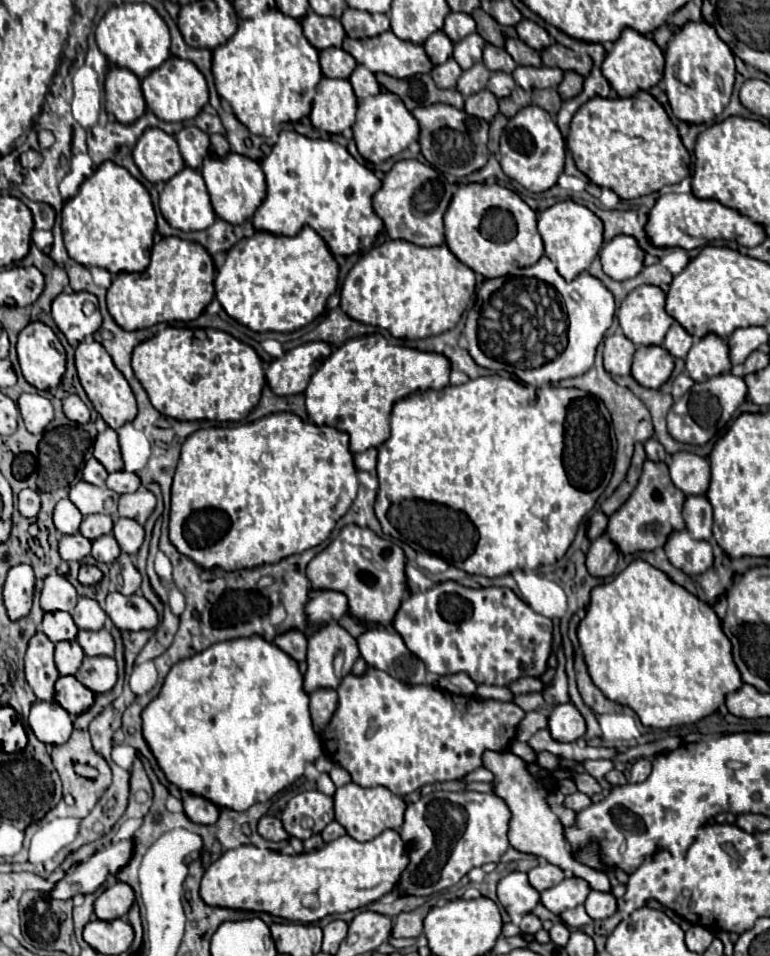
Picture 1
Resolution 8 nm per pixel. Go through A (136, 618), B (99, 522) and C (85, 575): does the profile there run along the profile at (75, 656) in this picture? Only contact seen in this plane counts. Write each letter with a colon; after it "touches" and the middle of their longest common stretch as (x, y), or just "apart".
A: apart
B: apart
C: apart

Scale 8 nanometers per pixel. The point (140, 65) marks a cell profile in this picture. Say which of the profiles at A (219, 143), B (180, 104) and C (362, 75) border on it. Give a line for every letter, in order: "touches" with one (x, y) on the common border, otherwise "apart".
A: apart
B: touches (156, 67)
C: apart

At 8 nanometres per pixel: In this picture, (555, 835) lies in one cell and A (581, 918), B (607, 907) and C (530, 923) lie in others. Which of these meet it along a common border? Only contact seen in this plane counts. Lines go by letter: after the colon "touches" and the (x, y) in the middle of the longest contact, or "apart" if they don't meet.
A: apart
B: touches (600, 891)
C: apart

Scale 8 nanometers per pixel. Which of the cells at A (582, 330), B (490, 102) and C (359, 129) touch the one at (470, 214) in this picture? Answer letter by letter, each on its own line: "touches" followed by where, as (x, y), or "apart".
A: touches (536, 261)
B: apart
C: apart

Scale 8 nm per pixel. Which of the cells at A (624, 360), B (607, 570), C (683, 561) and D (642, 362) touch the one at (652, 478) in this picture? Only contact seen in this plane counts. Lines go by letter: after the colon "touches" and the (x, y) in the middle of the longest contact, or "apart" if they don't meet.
A: apart
B: touches (613, 542)
C: touches (671, 533)
D: apart

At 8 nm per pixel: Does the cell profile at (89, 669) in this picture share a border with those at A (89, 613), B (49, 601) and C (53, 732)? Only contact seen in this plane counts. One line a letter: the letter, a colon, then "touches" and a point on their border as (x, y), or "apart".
A: apart
B: apart
C: apart

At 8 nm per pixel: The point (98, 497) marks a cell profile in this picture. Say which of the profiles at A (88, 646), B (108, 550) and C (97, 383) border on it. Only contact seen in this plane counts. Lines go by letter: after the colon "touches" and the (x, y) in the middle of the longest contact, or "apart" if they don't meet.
A: apart
B: apart
C: apart

